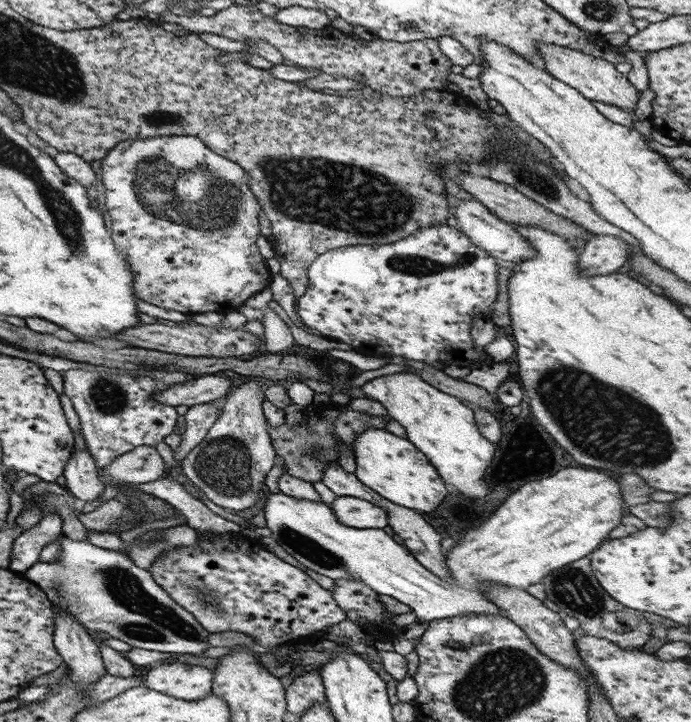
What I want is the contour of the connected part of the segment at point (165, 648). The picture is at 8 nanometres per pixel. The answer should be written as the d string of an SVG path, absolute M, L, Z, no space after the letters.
M63 533L59 538L60 558L56 562L39 560L23 575L46 593L54 612L66 611L92 634L106 632L131 648L182 655L198 655L210 648L210 633L154 582L148 569L136 566L128 552L78 542Z

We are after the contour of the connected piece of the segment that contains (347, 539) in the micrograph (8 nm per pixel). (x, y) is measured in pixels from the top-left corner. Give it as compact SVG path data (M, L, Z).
M279 491L278 493L269 492L265 505L258 507L264 510L266 527L272 531L272 538L298 562L311 568L317 574L332 578L334 581L360 581L377 594L392 596L392 598L411 606L418 620L438 621L441 618L452 618L472 613L502 614L505 616L504 611L498 605L494 605L484 593L443 582L438 576L430 573L430 569L422 566L405 546L392 539L383 529L358 529L344 526L334 516L331 506L324 502L310 502L310 500L302 500L302 498L292 498L292 496Z

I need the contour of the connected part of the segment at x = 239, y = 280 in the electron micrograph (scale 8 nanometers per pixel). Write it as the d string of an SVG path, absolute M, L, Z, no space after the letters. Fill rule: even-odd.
M170 135L121 142L110 150L101 163L102 182L106 194L105 205L110 213L112 241L128 257L130 269L134 273L134 292L138 299L167 311L174 310L187 315L209 312L226 315L234 310L239 310L246 300L266 289L270 284L273 274L268 269L266 259L262 257L256 245L256 239L261 235L260 222L258 222L261 204L258 202L258 198L252 194L249 184L250 176L242 170L237 162L232 162L229 158L216 154L206 146L205 142L202 142L202 139L194 135Z

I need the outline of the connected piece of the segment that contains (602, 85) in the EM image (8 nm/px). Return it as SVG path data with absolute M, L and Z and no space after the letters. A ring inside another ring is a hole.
M538 43L538 52L542 54L542 68L554 78L574 87L582 96L592 102L602 102L609 106L618 106L621 110L634 113L641 93L630 84L626 75L621 74L615 65L600 57L595 57L579 50L552 43Z

